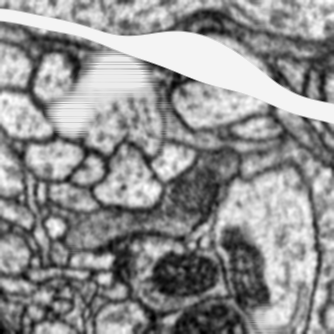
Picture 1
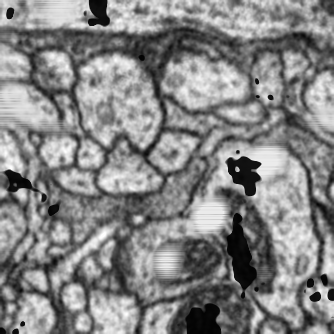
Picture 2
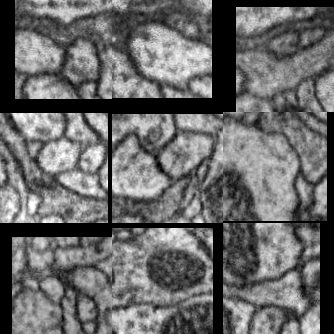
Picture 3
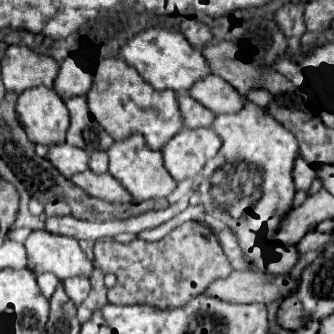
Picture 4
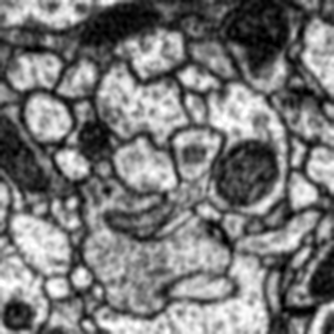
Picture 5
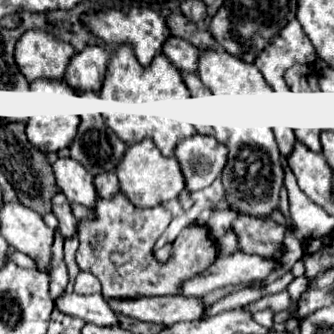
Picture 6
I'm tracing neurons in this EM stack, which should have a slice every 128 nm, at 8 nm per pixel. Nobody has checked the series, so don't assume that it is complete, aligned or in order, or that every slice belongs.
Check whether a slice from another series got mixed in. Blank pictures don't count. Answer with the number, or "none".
none

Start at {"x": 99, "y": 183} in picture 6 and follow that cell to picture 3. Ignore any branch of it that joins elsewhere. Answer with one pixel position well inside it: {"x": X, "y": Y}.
{"x": 93, "y": 156}

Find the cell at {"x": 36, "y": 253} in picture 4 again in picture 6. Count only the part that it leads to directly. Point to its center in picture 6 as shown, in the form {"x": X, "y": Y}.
{"x": 23, "y": 228}

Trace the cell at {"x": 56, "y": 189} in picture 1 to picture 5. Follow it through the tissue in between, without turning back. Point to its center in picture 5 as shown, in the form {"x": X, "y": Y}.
{"x": 134, "y": 270}

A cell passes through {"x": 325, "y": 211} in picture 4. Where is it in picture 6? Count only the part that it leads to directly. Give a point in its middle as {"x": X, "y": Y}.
{"x": 244, "y": 268}

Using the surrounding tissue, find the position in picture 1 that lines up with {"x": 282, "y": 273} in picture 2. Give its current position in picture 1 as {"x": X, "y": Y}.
{"x": 283, "y": 285}

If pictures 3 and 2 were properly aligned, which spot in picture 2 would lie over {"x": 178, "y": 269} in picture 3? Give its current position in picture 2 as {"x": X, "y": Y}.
{"x": 188, "y": 260}

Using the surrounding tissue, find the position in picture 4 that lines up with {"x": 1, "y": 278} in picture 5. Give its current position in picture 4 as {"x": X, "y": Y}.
{"x": 1, "y": 278}

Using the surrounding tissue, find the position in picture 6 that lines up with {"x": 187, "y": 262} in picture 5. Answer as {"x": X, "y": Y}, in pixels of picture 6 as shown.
{"x": 186, "y": 283}

